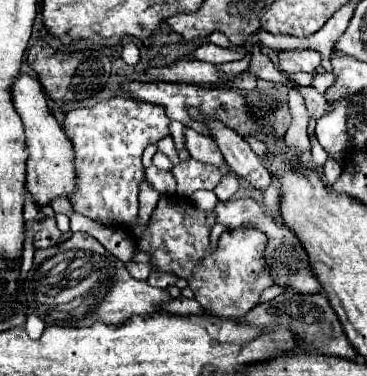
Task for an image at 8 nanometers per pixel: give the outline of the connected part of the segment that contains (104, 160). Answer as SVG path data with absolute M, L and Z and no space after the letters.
M124 96L110 98L92 108L70 110L64 116L62 128L72 142L74 164L76 164L76 190L68 196L72 210L78 214L84 214L104 226L118 226L118 228L124 226L124 230L134 234L134 238L140 238L146 230L146 226L140 224L140 218L138 218L138 188L144 180L142 152L148 144L156 144L160 138L170 134L168 124L170 124L170 118L166 116L162 106L138 102L138 100L124 98Z

